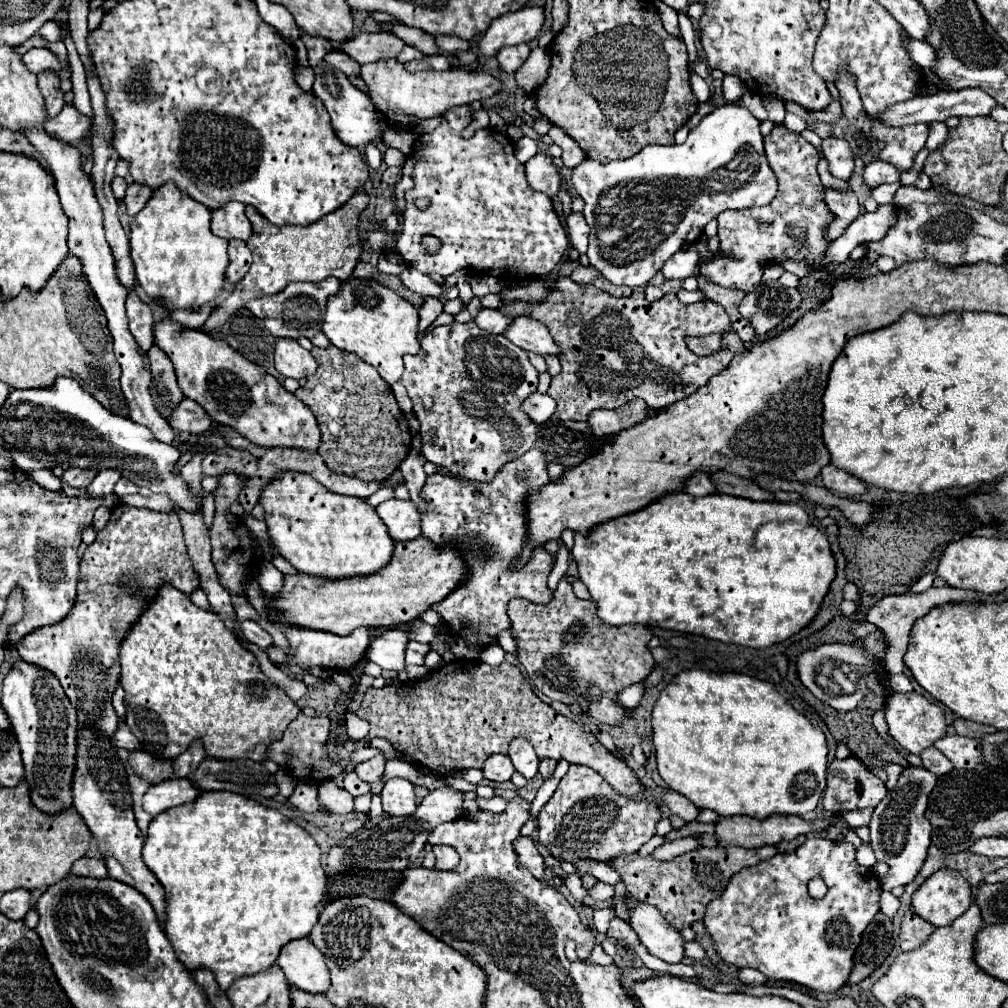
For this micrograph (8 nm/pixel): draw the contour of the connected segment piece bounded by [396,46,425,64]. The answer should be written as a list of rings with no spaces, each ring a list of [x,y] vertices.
[[[404,46],[404,50],[396,56],[396,60],[398,62],[402,62],[402,64],[406,64],[406,62],[410,62],[410,60],[419,60],[425,57],[425,55],[415,48],[410,48],[410,46]]]

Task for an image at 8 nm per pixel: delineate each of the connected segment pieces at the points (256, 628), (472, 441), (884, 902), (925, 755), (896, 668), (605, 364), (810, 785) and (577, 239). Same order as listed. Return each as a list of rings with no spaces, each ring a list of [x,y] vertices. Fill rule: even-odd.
[[[244,620],[240,626],[242,626],[244,636],[246,636],[246,638],[248,638],[252,644],[260,646],[262,650],[268,650],[270,646],[274,646],[272,636],[270,636],[266,630],[262,630],[258,622],[254,622],[254,620]]]
[[[470,326],[470,334],[476,334],[476,336],[472,336],[472,340],[470,340],[470,344],[466,346],[466,340],[462,340],[464,342],[464,346],[460,348],[460,352],[442,352],[442,354],[434,354],[432,358],[428,358],[428,334],[422,338],[422,348],[420,348],[420,352],[418,354],[414,354],[414,356],[404,356],[404,374],[402,374],[402,378],[400,378],[400,382],[402,382],[402,386],[406,388],[406,392],[408,392],[408,396],[410,396],[410,400],[412,400],[412,404],[414,404],[414,414],[416,414],[416,418],[418,418],[418,422],[420,422],[420,438],[422,438],[422,454],[426,456],[426,460],[428,462],[432,462],[432,464],[436,464],[436,466],[442,466],[442,468],[446,468],[452,476],[456,476],[456,478],[466,478],[464,482],[466,484],[478,484],[478,482],[490,482],[494,476],[496,476],[496,472],[500,472],[500,468],[502,466],[506,466],[508,462],[512,462],[512,460],[516,460],[516,458],[520,458],[524,452],[528,452],[532,446],[534,446],[534,442],[536,442],[536,424],[528,418],[528,414],[522,410],[522,402],[528,398],[528,396],[532,396],[534,392],[536,392],[536,386],[538,386],[538,372],[536,372],[536,368],[528,362],[528,354],[522,350],[522,348],[518,348],[514,342],[510,342],[506,336],[482,336],[482,334],[478,334],[480,330],[478,328],[474,328],[472,330],[472,326]]]
[[[882,892],[882,898],[880,898],[880,910],[888,916],[888,918],[892,918],[896,912],[898,912],[898,906],[900,906],[900,900],[892,894],[892,892]]]
[[[934,746],[922,750],[922,752],[920,752],[920,758],[922,758],[922,766],[924,766],[926,770],[930,770],[932,774],[936,774],[936,776],[948,774],[948,772],[952,770],[950,760],[948,760],[944,754],[940,754],[940,750],[936,750]]]
[[[930,588],[922,594],[898,594],[898,596],[886,596],[882,598],[880,602],[876,602],[872,608],[866,610],[866,620],[872,622],[874,626],[878,626],[886,638],[888,638],[888,644],[890,644],[890,650],[886,654],[886,670],[890,674],[898,674],[904,670],[904,662],[902,662],[902,656],[908,648],[908,638],[910,638],[910,630],[914,626],[914,622],[922,616],[926,616],[926,612],[930,612],[932,608],[936,606],[942,606],[942,604],[948,604],[948,602],[958,602],[958,600],[964,600],[964,602],[970,602],[974,600],[978,594],[976,592],[964,592],[964,590],[956,590],[956,588]]]
[[[558,278],[556,288],[550,292],[550,296],[544,302],[538,304],[524,304],[514,302],[510,306],[500,306],[500,310],[508,316],[520,316],[530,312],[530,316],[538,322],[542,322],[556,344],[560,344],[560,364],[562,372],[552,378],[552,384],[548,388],[548,394],[556,400],[556,416],[560,420],[586,420],[588,414],[596,408],[614,410],[624,406],[626,402],[634,398],[642,398],[648,402],[652,410],[664,408],[668,404],[674,404],[682,398],[686,398],[690,392],[698,390],[700,386],[708,384],[708,380],[716,374],[720,374],[724,368],[728,368],[734,354],[746,350],[744,342],[730,332],[730,318],[724,312],[724,308],[716,302],[702,300],[690,306],[684,306],[674,292],[664,294],[656,302],[648,302],[642,292],[634,292],[628,298],[614,298],[594,286],[578,286],[570,278]],[[714,332],[724,332],[724,344],[722,348],[712,356],[698,356],[688,350],[684,344],[686,336],[704,336]]]
[[[706,670],[676,674],[660,692],[652,710],[652,740],[664,782],[694,802],[696,808],[708,808],[720,816],[750,816],[756,820],[772,814],[804,816],[818,806],[826,788],[828,750],[817,721],[800,702],[786,700],[770,682],[747,674],[708,674]]]
[[[570,214],[566,224],[568,224],[568,238],[570,238],[572,248],[576,248],[580,254],[584,254],[588,250],[588,234],[590,234],[590,228],[588,228],[584,216]]]

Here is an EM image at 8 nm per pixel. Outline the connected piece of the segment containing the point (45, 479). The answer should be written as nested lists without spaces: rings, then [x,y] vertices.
[[[36,470],[36,472],[28,472],[28,476],[32,480],[36,480],[42,488],[46,490],[60,490],[60,478],[56,478],[50,470]]]

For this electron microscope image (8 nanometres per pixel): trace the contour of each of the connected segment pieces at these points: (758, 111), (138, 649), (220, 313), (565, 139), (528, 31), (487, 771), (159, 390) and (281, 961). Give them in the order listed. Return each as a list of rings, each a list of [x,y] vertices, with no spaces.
[[[746,92],[736,104],[740,104],[740,106],[744,106],[744,108],[748,108],[760,122],[764,122],[764,120],[768,120],[768,114],[766,114],[766,110],[764,110],[764,106],[762,106],[762,100],[760,100],[760,96],[756,96],[756,94],[752,94],[752,92]]]
[[[168,584],[160,588],[158,598],[128,632],[120,646],[120,664],[120,686],[126,692],[128,706],[126,724],[144,752],[164,754],[162,758],[166,760],[178,758],[194,740],[200,740],[208,758],[266,762],[270,744],[282,738],[288,724],[300,712],[296,702],[262,674],[256,656],[236,640],[218,616],[194,606],[190,596]]]
[[[364,190],[356,192],[348,204],[340,206],[336,212],[308,224],[308,226],[276,226],[264,220],[256,208],[246,206],[246,216],[252,222],[252,240],[248,240],[248,248],[254,256],[254,262],[240,284],[236,284],[234,292],[210,314],[204,328],[212,332],[216,326],[220,328],[226,318],[230,318],[235,310],[244,307],[252,298],[262,298],[270,294],[282,292],[290,282],[320,282],[328,276],[338,280],[346,280],[362,254],[362,242],[358,236],[360,214],[368,208],[368,194]]]
[[[552,126],[552,130],[550,130],[550,134],[548,134],[560,148],[562,148],[562,162],[564,162],[564,166],[568,166],[568,168],[576,168],[578,164],[580,164],[580,160],[584,160],[584,152],[582,152],[582,148],[562,130],[562,128],[556,128],[556,126]]]
[[[524,6],[522,10],[508,12],[490,24],[488,32],[478,42],[478,52],[494,56],[502,46],[530,42],[540,36],[544,22],[546,12],[542,6]]]
[[[494,754],[484,762],[484,778],[492,782],[506,782],[514,774],[514,766],[506,754]]]
[[[154,346],[148,352],[148,358],[150,358],[150,372],[152,372],[150,394],[154,400],[154,406],[160,412],[160,416],[166,422],[170,422],[174,406],[180,404],[184,394],[176,384],[176,374],[170,358],[158,346]]]
[[[310,938],[288,942],[278,956],[278,966],[286,974],[286,980],[304,992],[324,994],[330,986],[324,954],[312,944]]]

